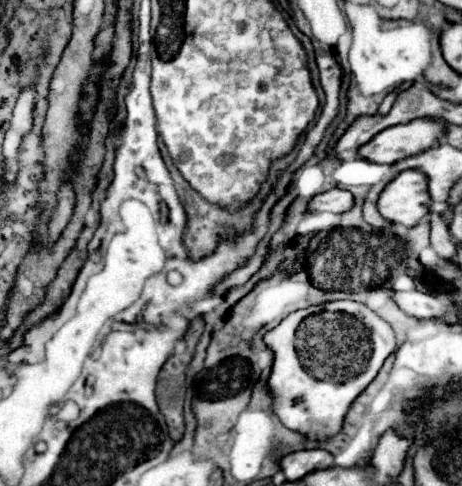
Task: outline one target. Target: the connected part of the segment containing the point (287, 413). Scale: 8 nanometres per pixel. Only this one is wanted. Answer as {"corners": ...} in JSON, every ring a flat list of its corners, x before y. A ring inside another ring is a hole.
{"corners":[[330,301,320,307,300,309,282,319,270,329,262,341,274,353,272,371,266,381,266,393,272,397,272,411,284,427,306,435,310,441,326,441,338,435,344,427,344,417,352,401,370,385,378,375,386,357,394,353,396,337,378,313,356,301]]}

